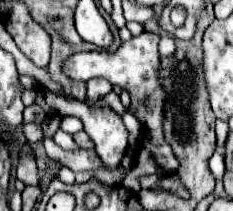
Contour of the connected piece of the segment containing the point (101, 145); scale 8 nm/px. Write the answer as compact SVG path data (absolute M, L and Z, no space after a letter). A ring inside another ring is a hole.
M40 89L38 91L38 99L36 103L46 111L46 113L60 113L60 115L74 115L78 117L82 123L84 123L84 131L90 135L90 139L94 141L96 145L96 153L98 157L102 159L102 163L108 167L108 169L116 169L126 153L126 147L128 147L128 131L122 123L122 117L112 111L110 107L88 107L84 101L72 101L72 99L66 99L66 97L58 97L58 95L52 95L50 91L46 89Z

